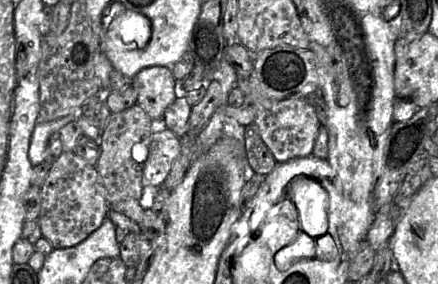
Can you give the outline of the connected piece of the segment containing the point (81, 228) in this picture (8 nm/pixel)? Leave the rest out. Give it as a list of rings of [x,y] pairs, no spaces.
[[[64,151],[54,160],[41,187],[41,210],[37,219],[42,237],[45,237],[54,249],[70,248],[83,242],[100,228],[103,221],[108,217],[109,209],[110,203],[95,166],[88,164],[74,151]]]

